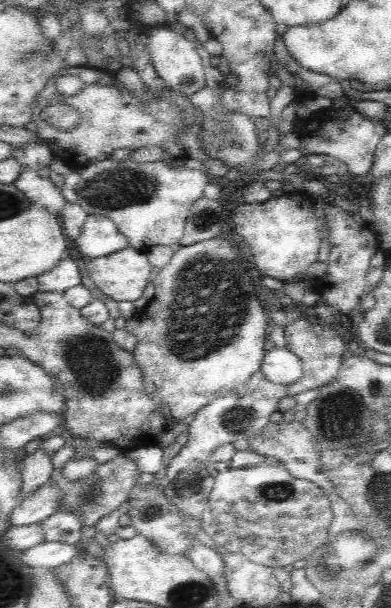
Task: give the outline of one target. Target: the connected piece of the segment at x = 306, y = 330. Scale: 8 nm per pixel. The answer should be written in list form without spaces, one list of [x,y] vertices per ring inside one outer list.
[[[296,319],[283,329],[286,335],[286,348],[298,356],[303,367],[303,376],[294,384],[288,385],[288,397],[294,397],[307,390],[320,389],[321,386],[336,381],[348,350],[347,346],[344,346],[344,340],[338,336],[337,330],[332,328],[332,322],[324,323],[321,334],[313,331],[313,326],[308,320]]]

